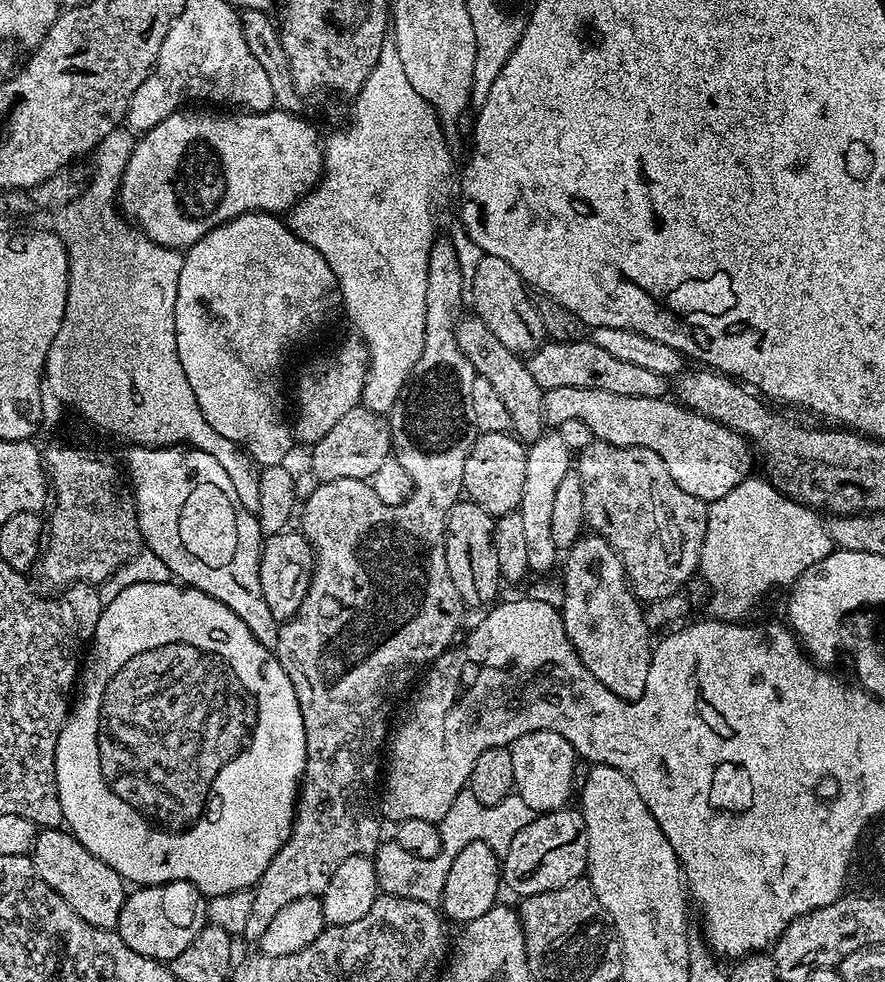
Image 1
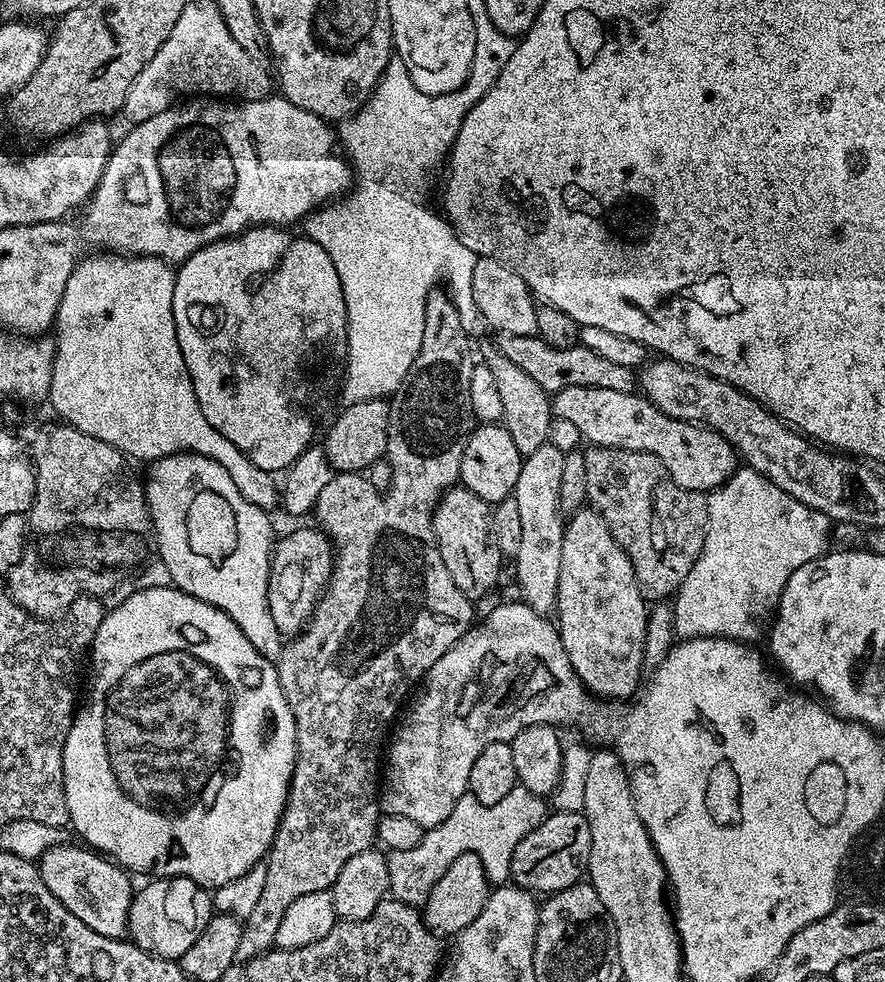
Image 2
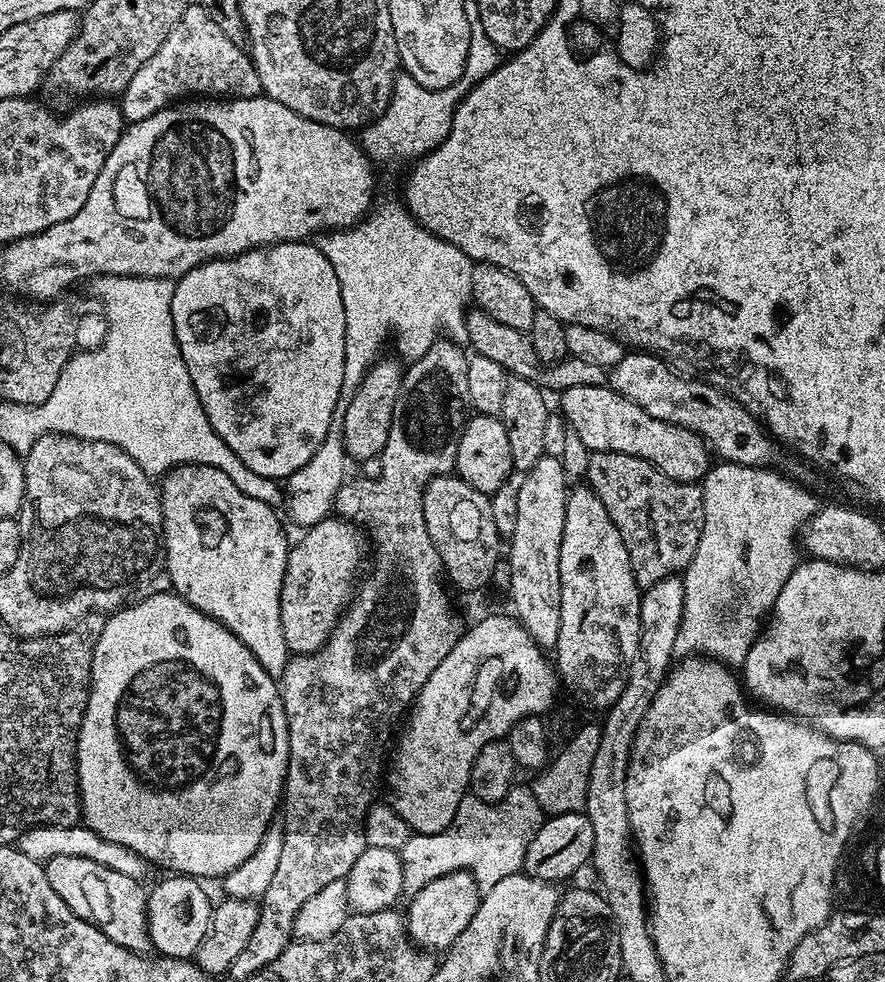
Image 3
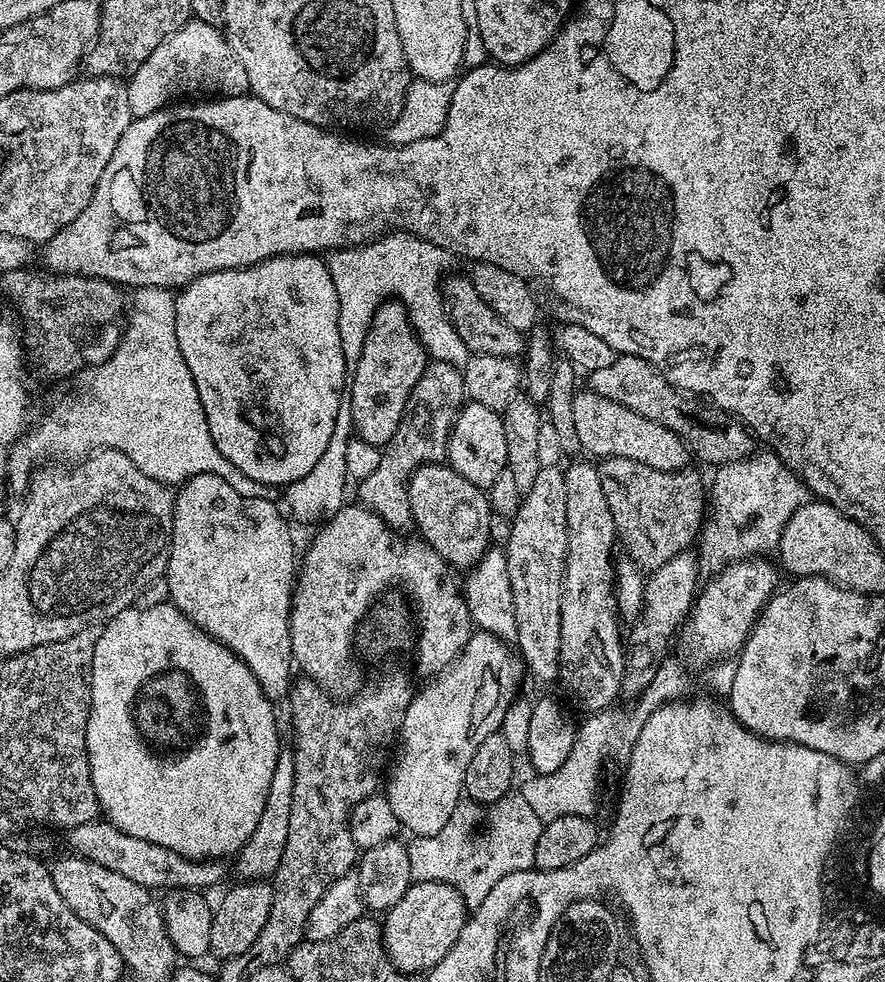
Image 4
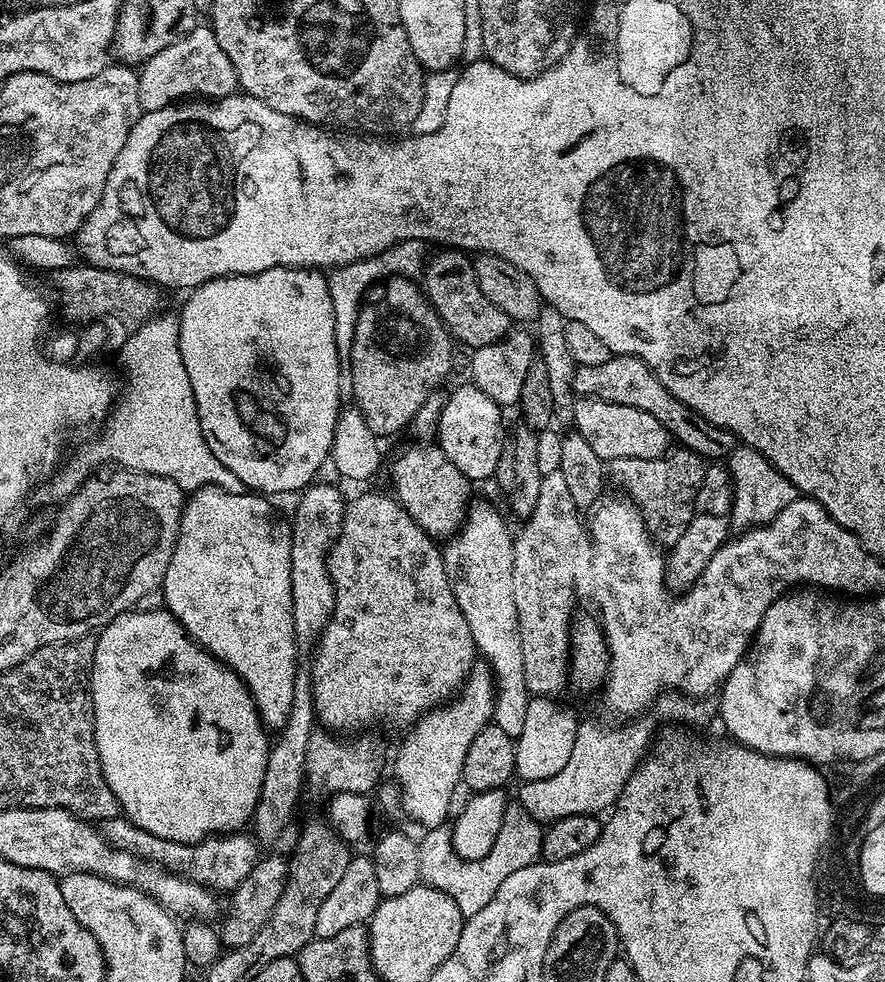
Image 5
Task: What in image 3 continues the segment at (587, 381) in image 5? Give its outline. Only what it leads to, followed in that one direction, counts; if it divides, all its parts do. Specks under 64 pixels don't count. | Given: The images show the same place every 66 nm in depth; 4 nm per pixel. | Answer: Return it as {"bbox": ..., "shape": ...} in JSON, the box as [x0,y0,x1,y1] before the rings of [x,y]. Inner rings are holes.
{"bbox":[610,350,777,468],"shape":[[[632,350],[624,355],[622,362],[610,369],[610,387],[630,398],[630,402],[642,406],[650,418],[658,418],[698,434],[715,455],[716,452],[720,455],[717,457],[721,461],[755,468],[766,468],[777,463],[777,441],[734,397],[727,396],[721,388],[703,379],[687,380],[672,368],[675,367],[669,361],[650,352]]]}

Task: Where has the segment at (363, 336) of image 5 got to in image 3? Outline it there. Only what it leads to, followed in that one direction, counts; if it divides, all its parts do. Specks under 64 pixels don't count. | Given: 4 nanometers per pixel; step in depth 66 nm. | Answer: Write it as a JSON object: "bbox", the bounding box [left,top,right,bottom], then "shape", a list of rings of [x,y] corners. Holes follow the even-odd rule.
{"bbox":[342,359,402,462],"shape":[[[377,359],[368,372],[368,376],[360,384],[350,402],[346,407],[345,421],[342,423],[342,434],[344,435],[344,448],[347,455],[356,462],[379,457],[386,446],[386,438],[390,434],[392,415],[396,399],[400,393],[400,381],[402,379],[402,368],[399,368],[392,360]]]}

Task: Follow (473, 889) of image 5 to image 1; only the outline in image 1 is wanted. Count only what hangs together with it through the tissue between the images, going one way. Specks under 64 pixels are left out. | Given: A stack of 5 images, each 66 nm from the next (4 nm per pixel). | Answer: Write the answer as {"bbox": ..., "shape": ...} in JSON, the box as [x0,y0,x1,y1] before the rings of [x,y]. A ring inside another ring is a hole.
{"bbox":[374,790,533,905],"shape":[[[467,790],[460,792],[454,798],[450,810],[446,810],[446,814],[438,822],[442,846],[440,852],[434,854],[434,858],[418,858],[402,850],[402,846],[398,846],[395,842],[381,843],[376,849],[374,863],[380,892],[386,896],[414,898],[418,902],[439,905],[444,893],[446,874],[450,874],[450,866],[458,850],[462,850],[462,846],[470,846],[470,842],[486,842],[496,853],[503,854],[510,845],[516,843],[518,830],[522,830],[522,826],[529,824],[533,818],[532,808],[526,806],[526,802],[522,802],[522,798],[518,795],[507,796],[494,806],[482,806],[482,802],[478,802],[478,798],[474,798],[472,792]]]}

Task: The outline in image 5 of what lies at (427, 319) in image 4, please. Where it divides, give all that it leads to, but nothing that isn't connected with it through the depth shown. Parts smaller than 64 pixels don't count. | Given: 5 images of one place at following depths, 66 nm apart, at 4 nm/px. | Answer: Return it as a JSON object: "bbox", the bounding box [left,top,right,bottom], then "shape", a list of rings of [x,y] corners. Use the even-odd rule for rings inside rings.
{"bbox":[328,240,426,362],"shape":[[[407,240],[401,244],[395,244],[376,256],[367,256],[353,264],[344,264],[341,268],[331,269],[328,276],[328,293],[333,306],[334,334],[338,346],[338,358],[346,362],[350,358],[350,346],[354,342],[354,326],[360,313],[360,306],[364,298],[374,285],[381,283],[393,276],[416,278],[421,275],[426,263],[425,245],[419,240]]]}

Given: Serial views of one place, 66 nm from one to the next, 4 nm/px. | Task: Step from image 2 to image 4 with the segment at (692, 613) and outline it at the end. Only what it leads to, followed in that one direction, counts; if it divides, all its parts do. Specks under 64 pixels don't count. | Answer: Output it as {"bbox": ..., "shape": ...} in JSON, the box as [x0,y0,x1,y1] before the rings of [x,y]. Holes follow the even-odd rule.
{"bbox":[698,450,810,574],"shape":[[[767,450],[757,451],[745,460],[719,465],[715,469],[716,477],[710,480],[710,511],[706,516],[706,523],[698,537],[698,559],[700,567],[705,573],[715,574],[728,564],[737,560],[747,560],[768,554],[768,551],[779,549],[782,530],[786,522],[802,505],[809,503],[810,493],[800,477],[795,476],[774,453]]]}

